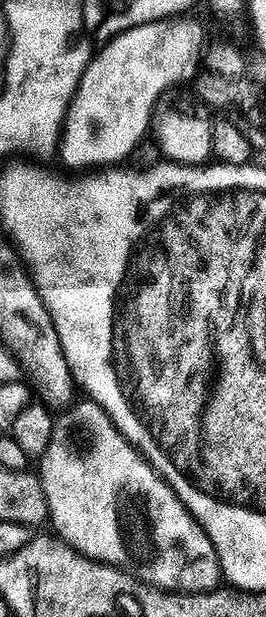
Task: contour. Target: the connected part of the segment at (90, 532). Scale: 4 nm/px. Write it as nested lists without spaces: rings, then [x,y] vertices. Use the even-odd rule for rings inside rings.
[[[85,399],[82,405],[76,405],[66,408],[62,412],[66,413],[54,420],[51,443],[45,454],[39,458],[39,476],[47,495],[49,521],[54,529],[52,532],[76,553],[91,561],[102,565],[109,565],[112,561],[125,561],[125,553],[121,553],[121,537],[117,537],[117,513],[113,513],[113,501],[117,501],[117,489],[121,489],[121,485],[129,481],[129,485],[133,485],[137,493],[145,493],[145,497],[149,497],[149,505],[153,505],[153,517],[161,517],[161,549],[165,549],[165,553],[173,549],[173,557],[165,557],[165,565],[173,565],[173,573],[169,573],[169,569],[161,569],[161,573],[157,573],[156,588],[174,595],[208,595],[214,592],[220,586],[217,584],[222,584],[223,581],[217,549],[204,529],[193,520],[192,513],[177,498],[176,488],[169,485],[140,452],[130,445],[108,413],[96,401]]]

